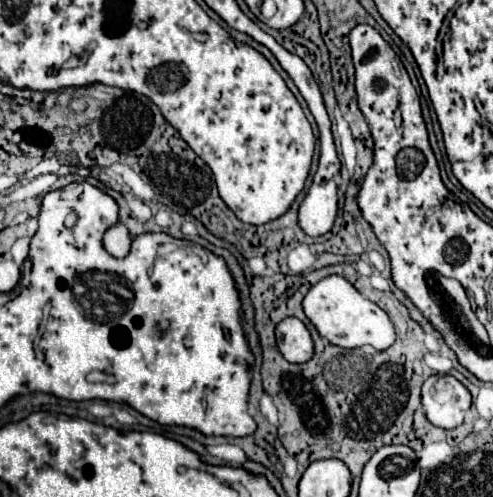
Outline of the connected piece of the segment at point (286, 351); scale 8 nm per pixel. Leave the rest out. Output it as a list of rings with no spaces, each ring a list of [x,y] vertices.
[[[286,318],[276,326],[276,342],[278,350],[288,362],[302,364],[314,356],[312,336],[298,318]]]

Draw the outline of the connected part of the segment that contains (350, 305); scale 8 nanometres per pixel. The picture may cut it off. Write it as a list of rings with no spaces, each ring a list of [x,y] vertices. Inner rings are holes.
[[[328,276],[312,286],[304,298],[304,312],[322,338],[342,348],[360,348],[370,344],[376,350],[386,350],[396,340],[388,314],[378,304],[364,298],[344,276]]]

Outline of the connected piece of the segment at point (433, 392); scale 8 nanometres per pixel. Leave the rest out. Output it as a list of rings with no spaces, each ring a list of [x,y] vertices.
[[[430,376],[422,386],[422,406],[428,420],[440,428],[456,428],[470,410],[472,396],[454,376]]]

